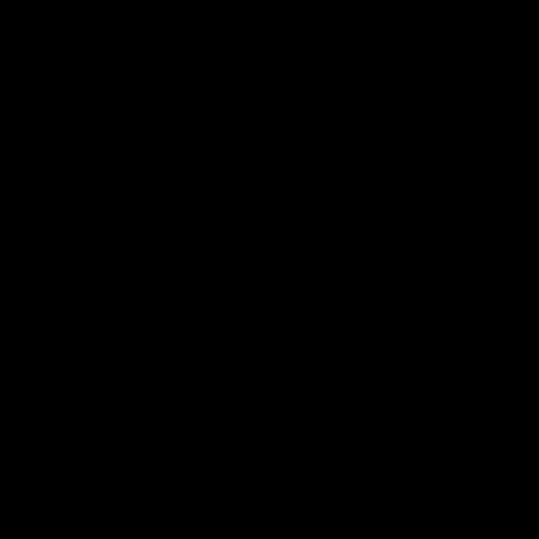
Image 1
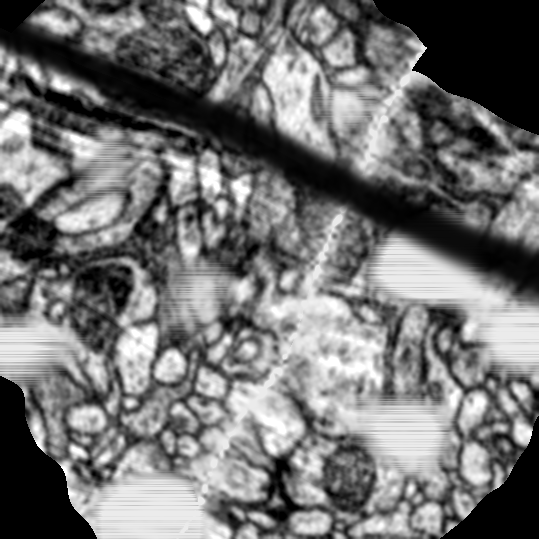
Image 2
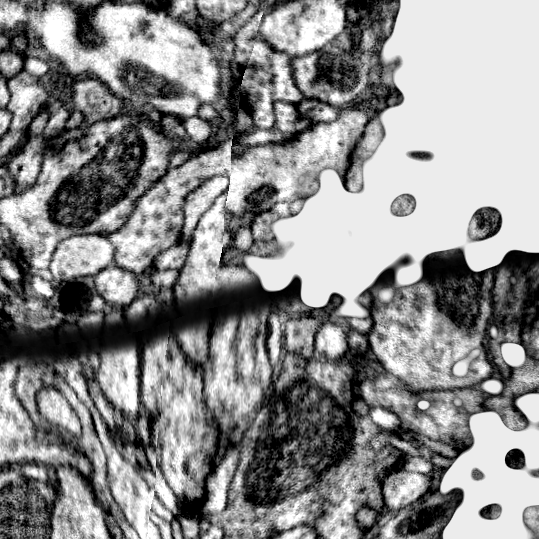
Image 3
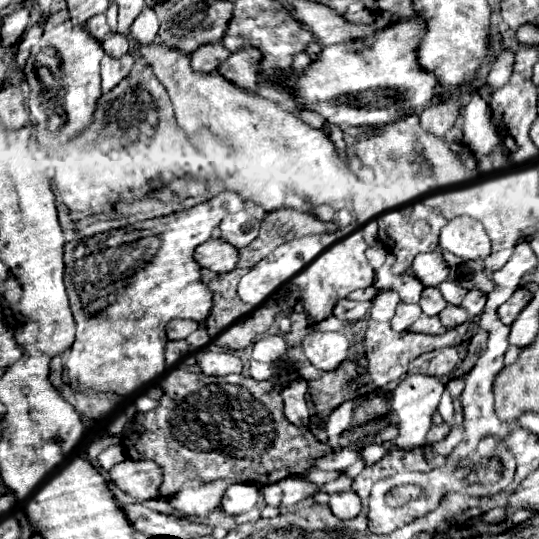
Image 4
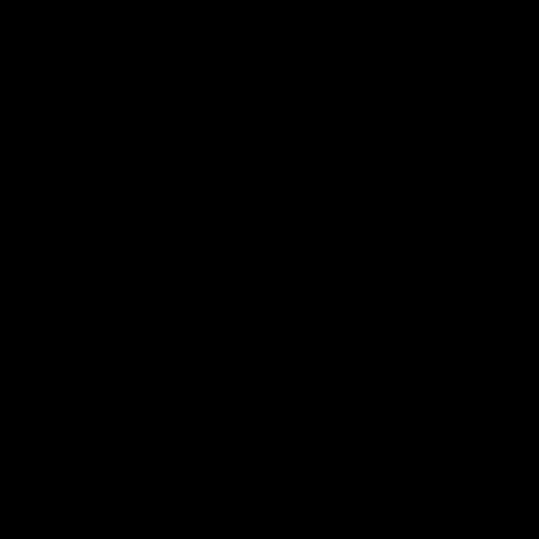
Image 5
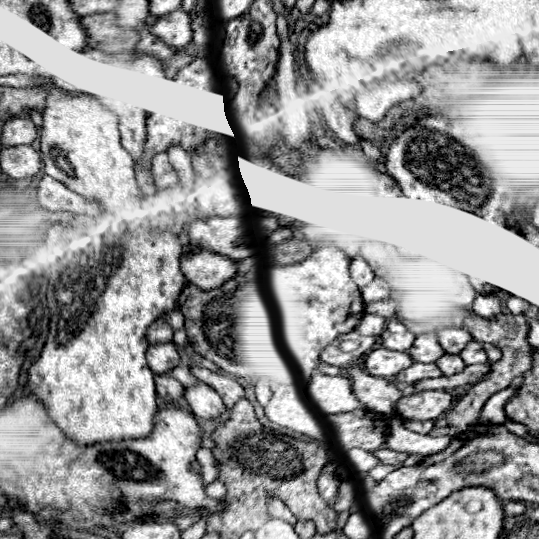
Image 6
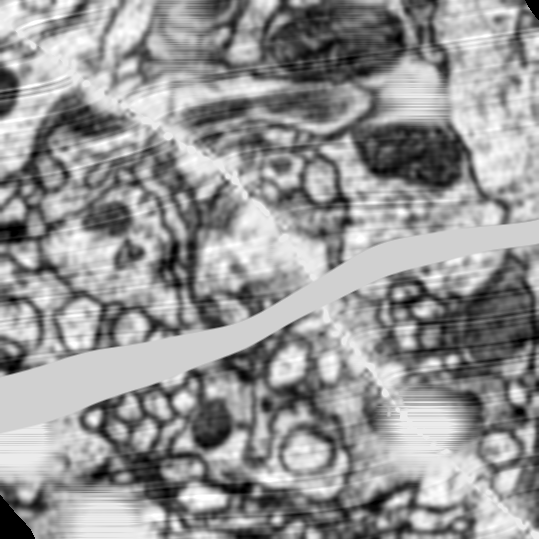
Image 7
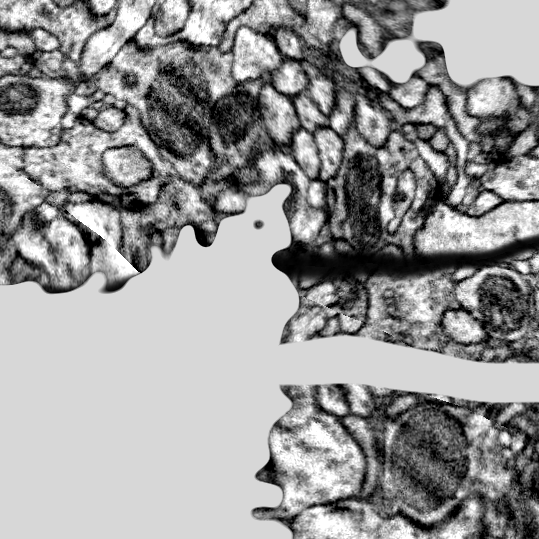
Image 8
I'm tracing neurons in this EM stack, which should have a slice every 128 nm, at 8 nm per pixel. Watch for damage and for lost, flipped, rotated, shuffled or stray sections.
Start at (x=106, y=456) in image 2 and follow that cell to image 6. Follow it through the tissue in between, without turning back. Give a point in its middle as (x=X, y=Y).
(x=517, y=306)

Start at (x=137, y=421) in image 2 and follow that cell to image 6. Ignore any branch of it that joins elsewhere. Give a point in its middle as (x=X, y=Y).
(x=507, y=332)

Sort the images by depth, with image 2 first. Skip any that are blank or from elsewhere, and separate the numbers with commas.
2, 6, 3, 4, 7, 8

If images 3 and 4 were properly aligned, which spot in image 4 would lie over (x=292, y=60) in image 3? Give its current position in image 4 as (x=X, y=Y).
(x=231, y=9)

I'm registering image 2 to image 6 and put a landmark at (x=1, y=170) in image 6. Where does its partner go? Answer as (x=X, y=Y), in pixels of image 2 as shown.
(x=353, y=32)

